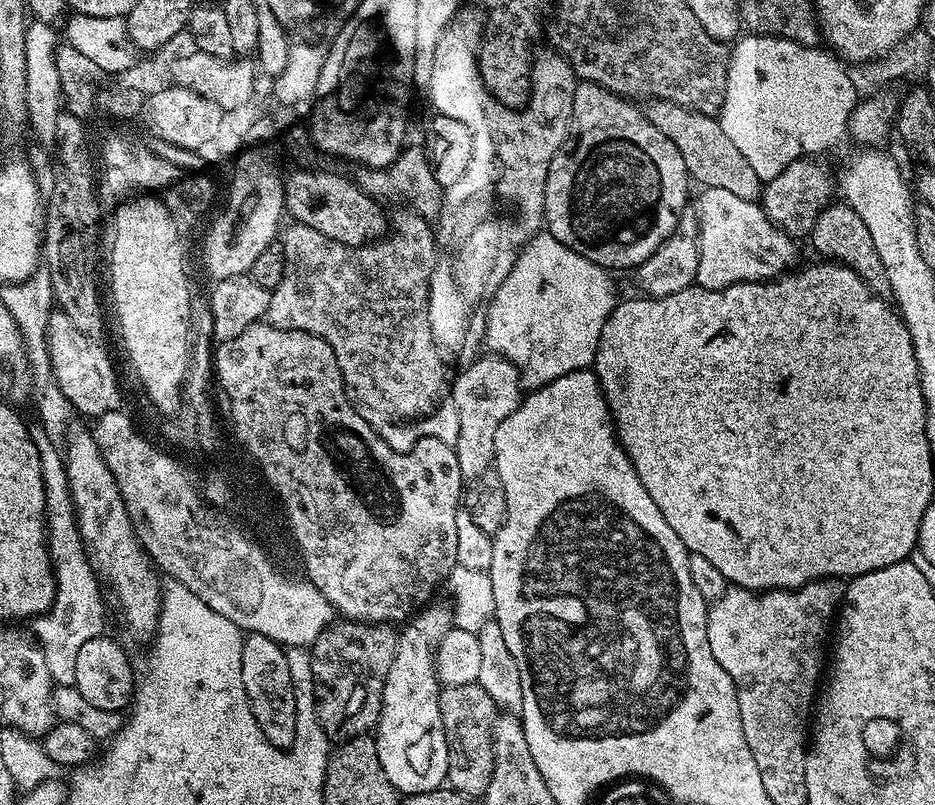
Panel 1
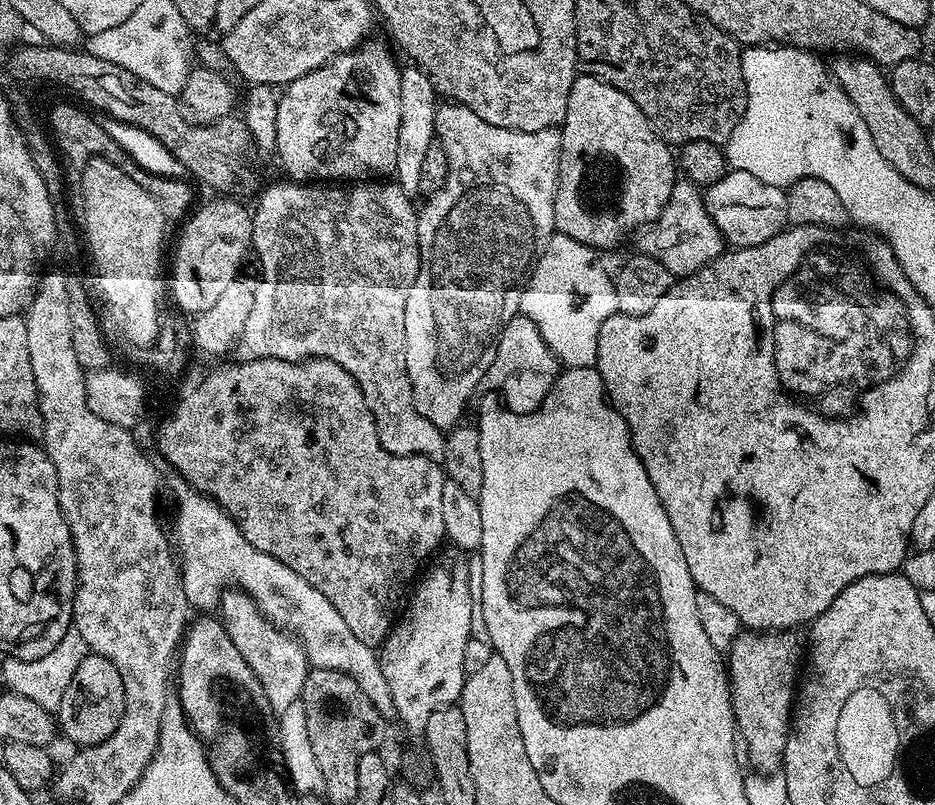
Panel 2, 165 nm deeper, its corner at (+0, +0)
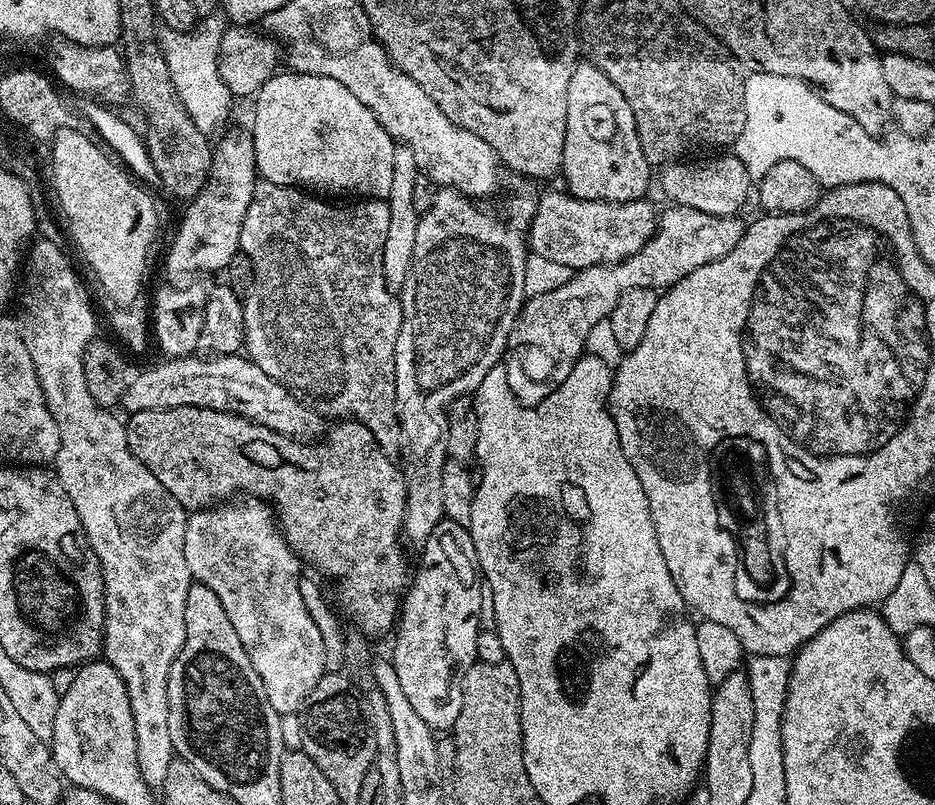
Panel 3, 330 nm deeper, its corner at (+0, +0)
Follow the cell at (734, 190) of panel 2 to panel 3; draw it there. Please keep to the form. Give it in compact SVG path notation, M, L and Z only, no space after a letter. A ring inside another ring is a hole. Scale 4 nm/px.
M668 206L659 215L656 226L656 233L646 242L646 246L638 254L626 258L617 264L599 264L589 268L581 268L573 271L572 277L558 290L546 290L546 294L538 294L525 299L520 308L520 317L516 320L512 332L508 335L509 345L514 349L524 348L524 352L529 356L529 360L524 360L520 364L520 376L524 380L541 380L544 383L543 391L550 393L567 378L570 370L574 367L580 357L586 352L586 336L572 320L584 319L585 329L593 328L598 321L607 318L612 313L614 306L618 306L618 298L628 288L654 288L657 290L667 290L682 282L686 274L694 274L698 266L706 266L734 250L742 238L745 221L740 221L736 216L715 216L714 214L702 214L702 210L693 208L682 208L679 206Z

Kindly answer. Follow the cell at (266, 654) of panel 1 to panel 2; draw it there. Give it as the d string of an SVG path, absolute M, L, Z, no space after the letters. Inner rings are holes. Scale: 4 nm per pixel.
M225 592L220 600L218 612L226 634L230 634L230 642L234 642L234 647L242 653L242 658L246 658L246 666L254 670L254 678L258 678L266 694L266 702L270 702L273 712L279 714L290 710L300 698L302 686L310 671L308 658L299 640L292 633L270 623L260 607L245 592Z

